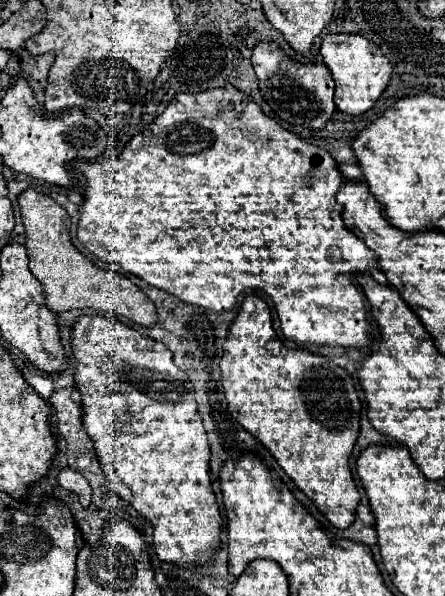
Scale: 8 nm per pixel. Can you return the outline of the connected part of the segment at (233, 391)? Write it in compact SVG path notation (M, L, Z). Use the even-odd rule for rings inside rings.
M250 294L242 302L238 318L228 330L220 368L222 386L234 420L270 450L278 466L294 480L294 484L316 504L316 508L336 528L350 528L356 520L356 508L360 504L360 492L352 478L348 460L360 434L360 398L346 370L336 366L326 356L286 348L272 328L268 304L256 294Z

